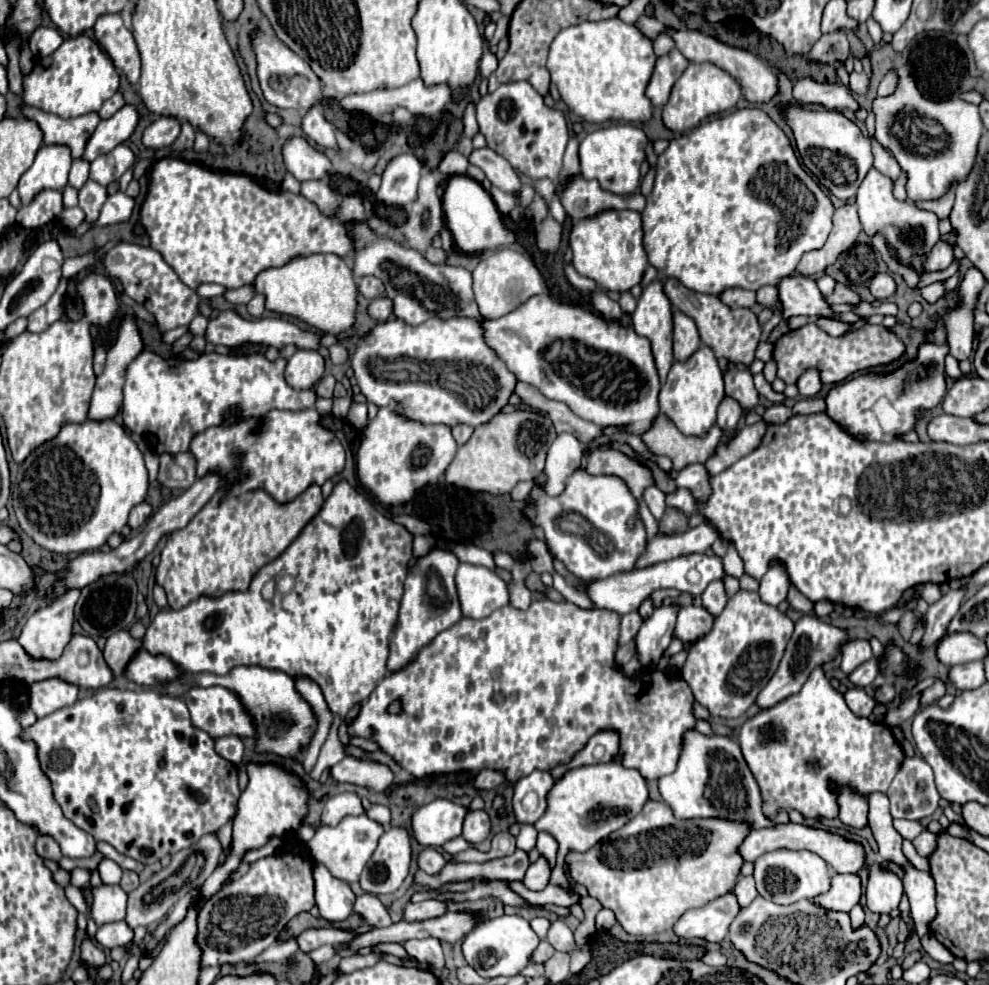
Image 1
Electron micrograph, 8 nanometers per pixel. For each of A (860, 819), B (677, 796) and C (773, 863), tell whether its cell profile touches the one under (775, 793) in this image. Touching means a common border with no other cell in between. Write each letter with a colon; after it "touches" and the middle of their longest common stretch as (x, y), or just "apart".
A: touches (837, 795)
B: touches (753, 777)
C: apart

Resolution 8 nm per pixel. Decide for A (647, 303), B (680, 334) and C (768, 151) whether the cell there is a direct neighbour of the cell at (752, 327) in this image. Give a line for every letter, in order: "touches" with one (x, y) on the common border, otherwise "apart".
A: touches (666, 295)
B: touches (693, 321)
C: touches (689, 288)

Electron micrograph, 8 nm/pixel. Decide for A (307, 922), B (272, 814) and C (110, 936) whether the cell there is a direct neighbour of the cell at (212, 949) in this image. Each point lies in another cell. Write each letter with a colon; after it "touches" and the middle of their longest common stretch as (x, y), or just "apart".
A: touches (299, 913)
B: touches (212, 895)
C: apart

